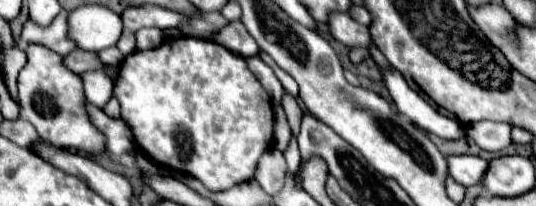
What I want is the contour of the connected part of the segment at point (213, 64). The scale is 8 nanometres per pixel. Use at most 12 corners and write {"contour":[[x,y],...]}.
{"contour":[[201,38],[129,54],[135,142],[227,190],[273,142],[243,56]]}

